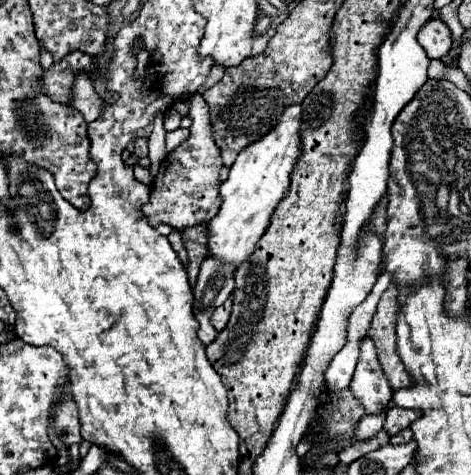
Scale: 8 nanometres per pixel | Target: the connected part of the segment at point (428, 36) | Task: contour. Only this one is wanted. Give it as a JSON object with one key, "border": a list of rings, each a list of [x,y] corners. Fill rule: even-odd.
{"border":[[[435,17],[419,31],[419,43],[427,51],[429,59],[441,59],[449,53],[453,39],[449,27]]]}

